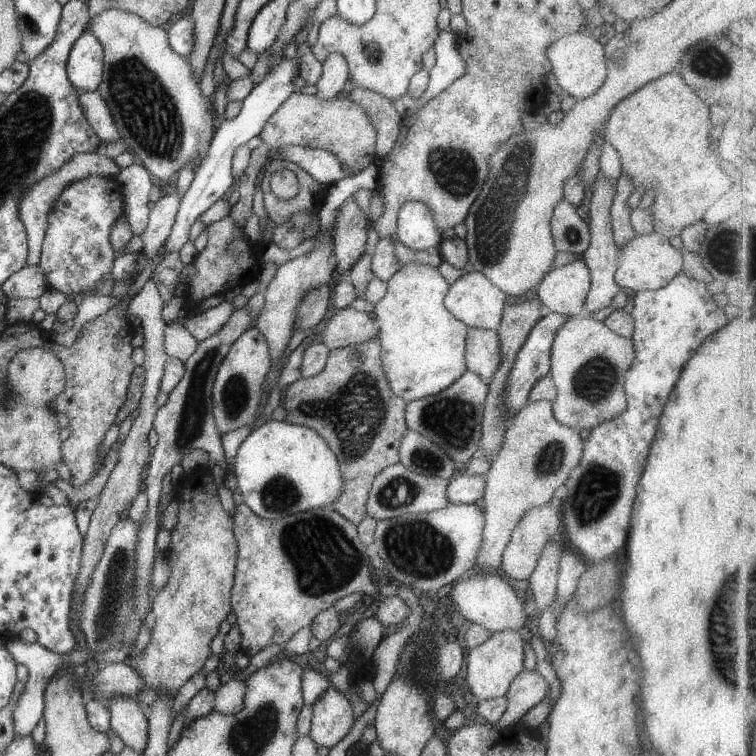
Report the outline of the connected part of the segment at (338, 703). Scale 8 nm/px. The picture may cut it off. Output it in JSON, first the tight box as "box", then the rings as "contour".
{"box":[309,687,354,749],"contour":[[[328,687],[317,696],[311,712],[309,738],[317,746],[331,749],[349,732],[354,716],[344,693]]]}

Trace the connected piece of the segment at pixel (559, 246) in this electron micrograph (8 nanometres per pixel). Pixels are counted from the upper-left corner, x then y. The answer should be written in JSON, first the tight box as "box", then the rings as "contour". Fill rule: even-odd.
{"box":[549,200,589,255],"contour":[[[563,200],[553,208],[549,228],[555,251],[578,255],[589,246],[587,221],[579,218],[575,206],[565,204]]]}

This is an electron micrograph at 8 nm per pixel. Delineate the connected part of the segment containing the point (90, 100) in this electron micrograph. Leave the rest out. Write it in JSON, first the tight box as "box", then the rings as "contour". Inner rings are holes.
{"box":[79,91,120,146],"contour":[[[83,91],[79,94],[79,106],[81,106],[83,116],[100,143],[106,146],[117,142],[120,135],[115,129],[115,124],[101,96],[96,91]]]}

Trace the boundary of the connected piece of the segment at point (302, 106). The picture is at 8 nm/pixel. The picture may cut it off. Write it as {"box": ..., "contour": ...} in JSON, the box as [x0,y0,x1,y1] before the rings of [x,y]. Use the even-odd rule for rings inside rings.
{"box":[258,92,376,175],"contour":[[[294,92],[267,118],[258,136],[262,143],[277,150],[283,146],[301,145],[331,152],[353,175],[372,164],[376,157],[375,130],[361,106],[351,100],[319,100],[315,95]]]}

